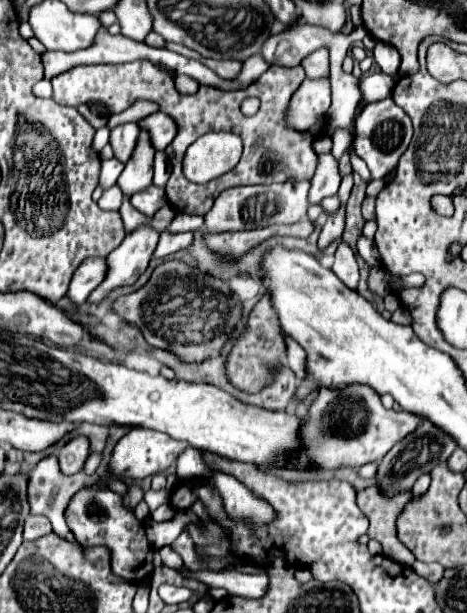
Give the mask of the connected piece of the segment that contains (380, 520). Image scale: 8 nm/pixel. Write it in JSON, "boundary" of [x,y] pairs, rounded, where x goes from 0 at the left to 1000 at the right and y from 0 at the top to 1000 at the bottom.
{"boundary":[[[790,793],[764,803],[764,825],[790,845],[786,874],[816,884],[820,904],[829,910],[867,923],[880,923],[889,917],[889,907],[867,887],[859,887],[850,874],[850,842],[876,816],[880,803],[850,806],[850,812],[816,812],[816,806],[807,806],[807,793]]]}

